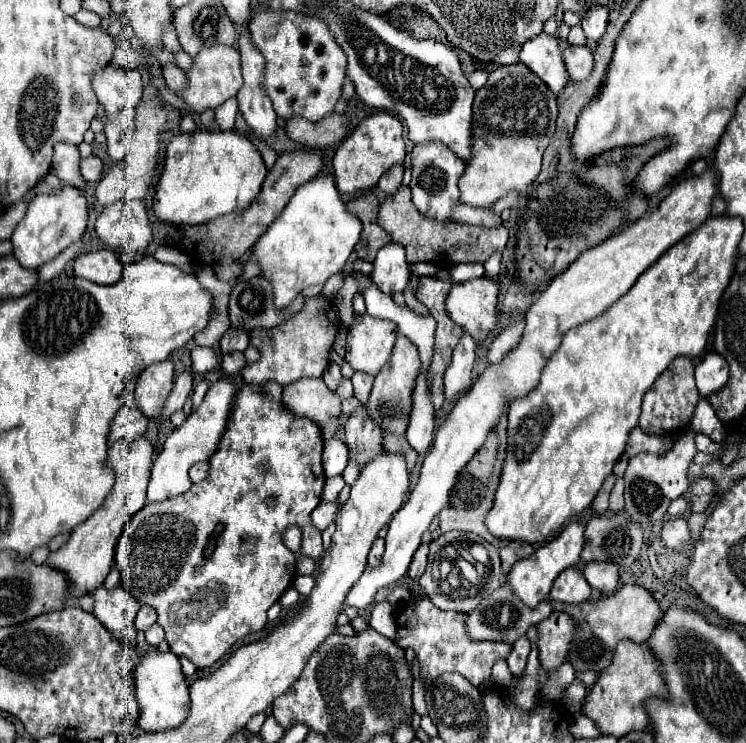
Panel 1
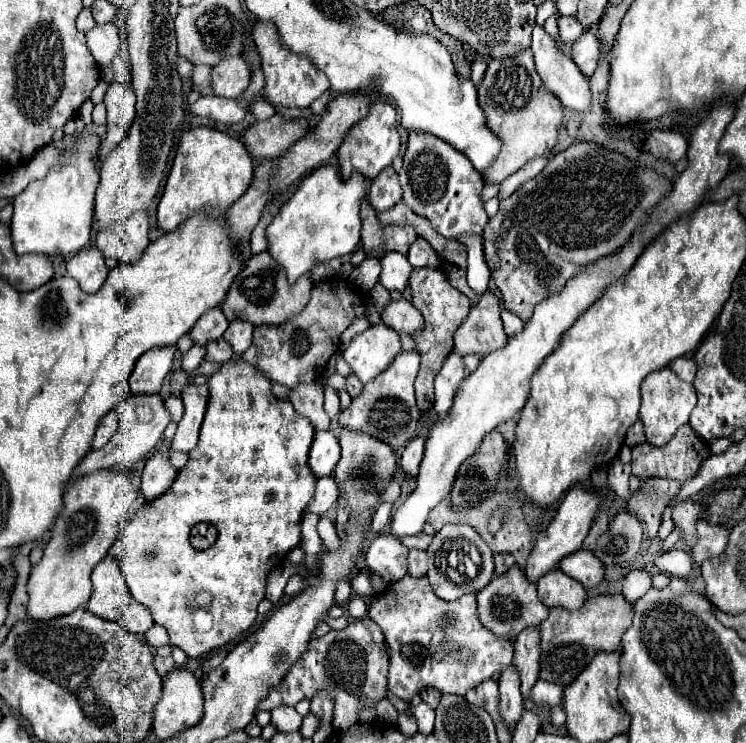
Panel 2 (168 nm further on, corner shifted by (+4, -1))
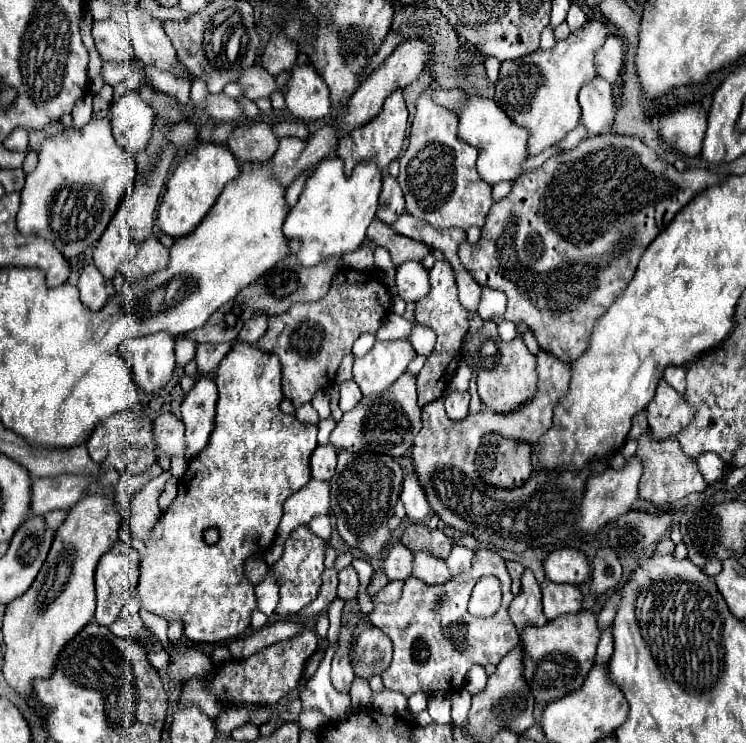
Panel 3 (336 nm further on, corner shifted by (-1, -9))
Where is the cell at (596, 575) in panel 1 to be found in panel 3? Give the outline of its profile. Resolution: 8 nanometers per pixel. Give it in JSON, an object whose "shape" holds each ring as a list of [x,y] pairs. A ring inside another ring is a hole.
{"shape":[[[556,549],[544,561],[544,571],[550,581],[582,585],[590,577],[590,565],[578,549]]]}

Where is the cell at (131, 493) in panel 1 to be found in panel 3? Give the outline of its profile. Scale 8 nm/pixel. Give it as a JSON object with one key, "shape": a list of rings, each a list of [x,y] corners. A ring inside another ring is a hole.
{"shape":[[[94,493],[80,499],[56,529],[48,559],[32,587],[6,609],[2,625],[6,655],[2,671],[8,685],[12,685],[34,711],[36,707],[30,703],[30,681],[52,675],[62,647],[94,619],[94,571],[100,557],[120,539],[120,529],[122,513],[112,497]]]}

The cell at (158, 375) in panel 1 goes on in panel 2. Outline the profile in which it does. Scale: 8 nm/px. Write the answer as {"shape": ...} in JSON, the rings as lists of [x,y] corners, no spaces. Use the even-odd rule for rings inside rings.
{"shape":[[[155,347],[145,351],[133,367],[129,377],[131,393],[157,393],[163,385],[165,375],[171,371],[175,347]]]}

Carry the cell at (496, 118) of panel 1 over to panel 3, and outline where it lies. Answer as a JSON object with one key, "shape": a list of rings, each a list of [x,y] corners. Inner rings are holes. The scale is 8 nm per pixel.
{"shape":[[[602,19],[588,21],[578,33],[568,35],[566,41],[556,43],[552,49],[530,53],[518,61],[504,61],[496,81],[494,101],[508,113],[512,121],[528,131],[528,157],[534,157],[548,147],[556,145],[580,121],[580,107],[576,95],[580,87],[596,77],[594,53],[608,35]]]}

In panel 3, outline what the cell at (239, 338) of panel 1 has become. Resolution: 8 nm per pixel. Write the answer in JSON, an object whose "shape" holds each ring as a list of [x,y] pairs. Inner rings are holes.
{"shape":[[[254,315],[252,319],[248,319],[238,335],[238,341],[244,341],[244,343],[256,343],[264,331],[268,327],[268,315]]]}

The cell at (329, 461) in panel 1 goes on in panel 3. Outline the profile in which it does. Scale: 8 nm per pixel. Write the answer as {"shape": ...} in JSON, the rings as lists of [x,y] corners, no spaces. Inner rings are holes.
{"shape":[[[318,445],[316,451],[310,457],[310,469],[312,469],[312,479],[320,481],[330,481],[336,469],[336,459],[338,459],[338,449],[328,445]]]}

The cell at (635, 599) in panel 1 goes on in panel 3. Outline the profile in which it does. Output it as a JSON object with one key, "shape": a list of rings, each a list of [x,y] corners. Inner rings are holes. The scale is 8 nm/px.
{"shape":[[[580,611],[574,615],[562,615],[548,621],[544,627],[528,627],[520,635],[520,647],[524,649],[524,677],[532,689],[536,703],[550,703],[582,687],[588,671],[594,667],[596,647],[600,641],[600,627],[596,613]]]}

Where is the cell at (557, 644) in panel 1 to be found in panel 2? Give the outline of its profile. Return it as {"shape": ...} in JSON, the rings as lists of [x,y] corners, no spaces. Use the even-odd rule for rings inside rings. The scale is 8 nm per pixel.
{"shape":[[[527,627],[523,633],[515,637],[513,645],[513,667],[521,679],[521,695],[525,701],[525,709],[531,703],[531,689],[539,677],[539,629]]]}

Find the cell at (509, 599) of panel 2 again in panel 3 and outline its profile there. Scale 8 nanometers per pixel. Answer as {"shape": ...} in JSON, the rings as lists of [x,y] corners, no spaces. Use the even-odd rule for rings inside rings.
{"shape":[[[528,569],[522,575],[520,593],[512,599],[508,615],[510,615],[512,623],[514,623],[514,627],[518,629],[518,633],[522,633],[528,625],[544,627],[548,623],[548,619],[542,613],[540,583],[536,581],[532,571],[528,571]]]}

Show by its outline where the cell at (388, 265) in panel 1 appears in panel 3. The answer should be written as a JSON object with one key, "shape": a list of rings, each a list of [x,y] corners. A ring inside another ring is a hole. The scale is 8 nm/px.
{"shape":[[[406,261],[396,269],[396,289],[404,301],[418,301],[428,293],[428,271],[418,261]]]}

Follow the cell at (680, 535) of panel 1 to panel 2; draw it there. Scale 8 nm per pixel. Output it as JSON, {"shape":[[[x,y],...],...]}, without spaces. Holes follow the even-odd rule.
{"shape":[[[699,521],[697,523],[697,535],[699,535],[697,551],[695,551],[695,547],[691,551],[695,565],[701,565],[705,559],[725,553],[727,543],[729,543],[729,529],[727,527],[719,527],[719,525],[711,525],[707,521]]]}

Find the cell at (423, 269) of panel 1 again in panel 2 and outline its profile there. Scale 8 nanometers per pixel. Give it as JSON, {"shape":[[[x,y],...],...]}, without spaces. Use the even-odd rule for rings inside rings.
{"shape":[[[367,201],[361,203],[361,223],[361,241],[367,257],[383,257],[389,251],[407,256],[407,249],[417,239],[417,233],[410,225],[381,225],[375,209]]]}

